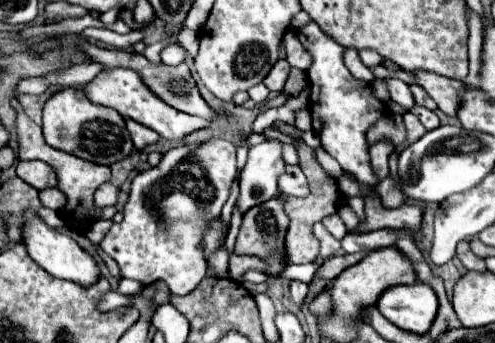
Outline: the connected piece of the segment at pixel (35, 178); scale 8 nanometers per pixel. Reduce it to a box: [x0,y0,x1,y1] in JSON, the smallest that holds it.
[16,160,56,190]

